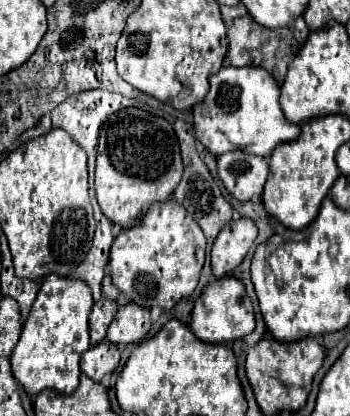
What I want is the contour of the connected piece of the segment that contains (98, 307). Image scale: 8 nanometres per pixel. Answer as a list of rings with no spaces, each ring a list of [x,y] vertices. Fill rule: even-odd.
[[[100,299],[100,301],[94,303],[92,313],[90,313],[90,321],[88,321],[90,323],[90,343],[92,345],[96,345],[96,343],[106,339],[106,329],[112,323],[116,311],[118,311],[116,301]]]

